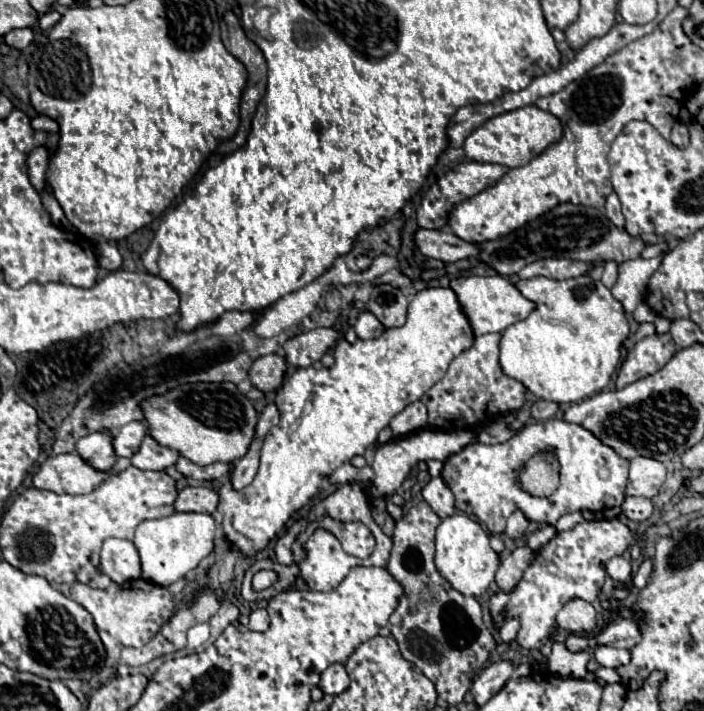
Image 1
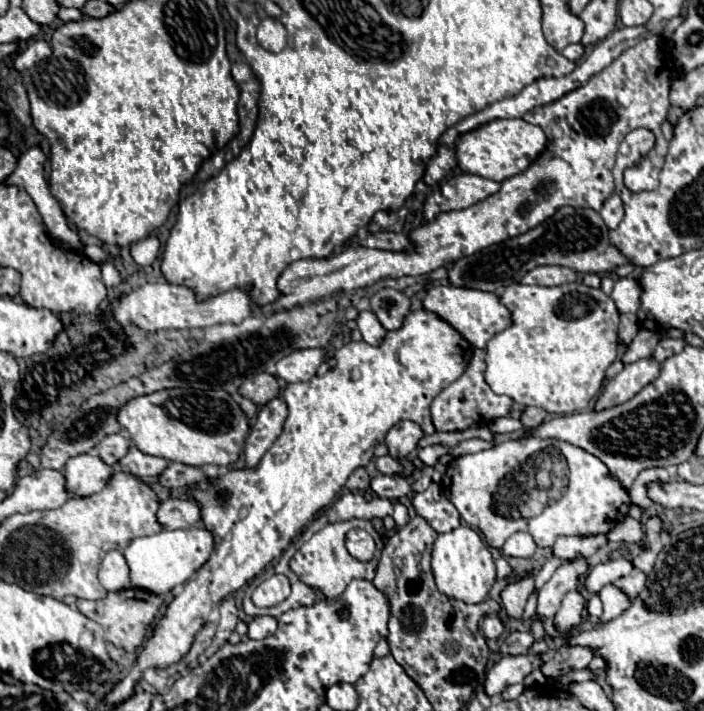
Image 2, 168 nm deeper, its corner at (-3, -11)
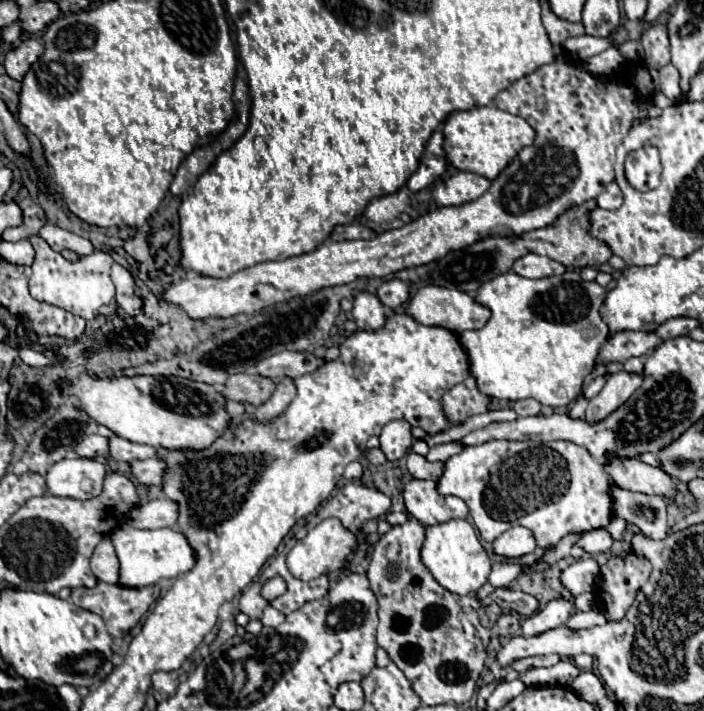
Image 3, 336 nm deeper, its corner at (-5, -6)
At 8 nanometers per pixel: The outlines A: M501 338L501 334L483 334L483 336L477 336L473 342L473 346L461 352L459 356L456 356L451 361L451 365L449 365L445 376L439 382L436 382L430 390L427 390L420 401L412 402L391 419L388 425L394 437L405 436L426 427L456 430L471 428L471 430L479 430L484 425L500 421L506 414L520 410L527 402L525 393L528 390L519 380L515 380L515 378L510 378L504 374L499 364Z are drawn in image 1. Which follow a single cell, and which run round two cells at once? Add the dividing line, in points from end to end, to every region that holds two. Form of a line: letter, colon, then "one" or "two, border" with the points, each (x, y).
A: two, border (419, 401), (426, 408), (428, 426)

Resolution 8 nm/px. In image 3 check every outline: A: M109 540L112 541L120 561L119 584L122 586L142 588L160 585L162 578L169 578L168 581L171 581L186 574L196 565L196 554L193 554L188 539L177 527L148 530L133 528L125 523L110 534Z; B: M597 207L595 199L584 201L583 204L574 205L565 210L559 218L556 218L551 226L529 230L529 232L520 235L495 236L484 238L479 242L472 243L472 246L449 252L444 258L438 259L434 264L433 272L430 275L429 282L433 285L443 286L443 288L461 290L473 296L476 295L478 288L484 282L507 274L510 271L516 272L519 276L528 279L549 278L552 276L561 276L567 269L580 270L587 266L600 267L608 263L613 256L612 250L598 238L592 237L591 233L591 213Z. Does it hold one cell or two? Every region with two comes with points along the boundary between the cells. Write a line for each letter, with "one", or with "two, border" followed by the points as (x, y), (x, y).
A: one
B: two, border (567, 268), (559, 261), (547, 255), (531, 252), (522, 255), (513, 264), (512, 270)

